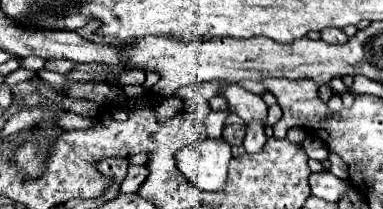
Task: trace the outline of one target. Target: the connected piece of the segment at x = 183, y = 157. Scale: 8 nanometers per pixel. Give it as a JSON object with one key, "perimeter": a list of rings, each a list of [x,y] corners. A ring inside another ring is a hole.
{"perimeter":[[[202,139],[176,151],[178,169],[204,191],[218,191],[226,185],[230,159],[230,145],[224,139]]]}

